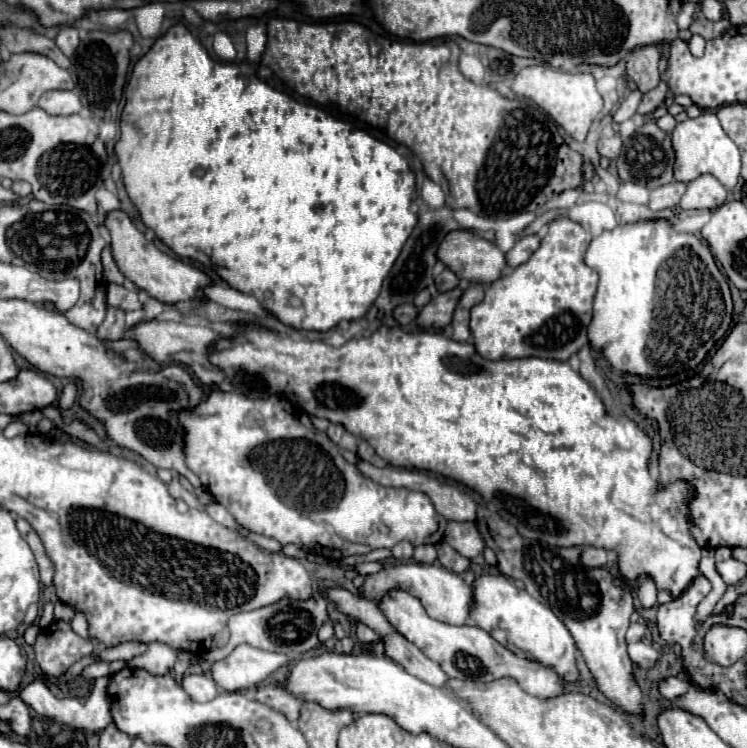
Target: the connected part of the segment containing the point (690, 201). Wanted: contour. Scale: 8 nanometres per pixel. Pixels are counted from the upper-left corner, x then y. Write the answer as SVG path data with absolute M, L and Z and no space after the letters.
M703 174L687 184L687 192L683 194L679 206L681 208L719 208L725 202L725 198L727 198L727 190L723 188L723 184L717 178Z

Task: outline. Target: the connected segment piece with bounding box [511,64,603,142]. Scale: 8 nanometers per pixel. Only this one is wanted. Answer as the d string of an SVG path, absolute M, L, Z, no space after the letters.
M537 64L537 66L523 68L517 74L511 90L515 94L525 96L525 98L533 100L535 104L539 104L577 142L585 140L591 122L603 110L603 98L595 88L595 78L587 72L565 72L565 70L553 68L549 64Z

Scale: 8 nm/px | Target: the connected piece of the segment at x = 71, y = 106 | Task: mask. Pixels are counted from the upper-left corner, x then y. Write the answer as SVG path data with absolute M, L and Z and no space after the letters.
M51 90L45 92L39 100L39 106L55 116L71 116L71 114L79 114L81 110L81 102L79 96L71 90Z

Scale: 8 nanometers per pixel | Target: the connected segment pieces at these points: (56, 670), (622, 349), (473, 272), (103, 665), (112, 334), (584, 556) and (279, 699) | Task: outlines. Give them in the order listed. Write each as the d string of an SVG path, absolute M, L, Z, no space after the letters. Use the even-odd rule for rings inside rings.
M65 620L51 622L35 642L35 660L47 676L61 676L71 664L93 652L95 644L75 634Z
M663 220L605 230L591 240L583 260L599 274L593 320L587 328L589 344L619 372L683 380L699 368L731 328L729 284L715 266L707 244L693 234L675 232ZM645 354L651 368L645 364Z
M469 230L449 232L449 236L445 236L445 240L441 242L437 256L459 278L469 282L475 280L491 284L501 278L507 266L505 252L501 252L493 242Z
M95 662L91 666L87 666L83 672L81 672L87 680L97 680L101 676L109 676L109 662Z
M107 306L107 316L97 328L97 334L105 340L117 340L125 332L125 312L121 308Z
M585 546L583 552L581 552L581 556L579 556L579 560L587 568L597 568L597 566L603 566L607 562L607 552L601 550L601 548Z
M267 684L267 686L261 686L257 696L255 696L259 702L271 706L273 710L277 712L283 712L287 716L287 720L297 728L297 718L299 718L299 712L301 712L301 706L303 702L293 698L291 694L279 690L279 686L275 684Z

